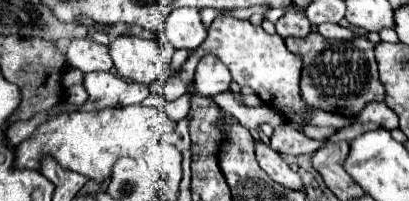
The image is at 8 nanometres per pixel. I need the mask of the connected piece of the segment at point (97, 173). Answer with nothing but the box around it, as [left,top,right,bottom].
[16,104,176,182]

